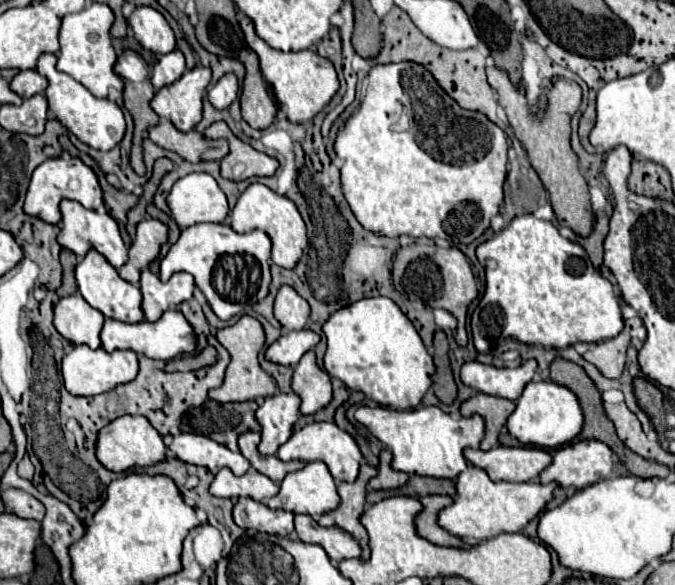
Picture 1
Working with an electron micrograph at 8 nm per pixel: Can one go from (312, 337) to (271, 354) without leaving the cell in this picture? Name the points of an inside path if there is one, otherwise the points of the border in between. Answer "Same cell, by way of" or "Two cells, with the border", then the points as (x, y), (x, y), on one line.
Same cell, by way of (281, 358)

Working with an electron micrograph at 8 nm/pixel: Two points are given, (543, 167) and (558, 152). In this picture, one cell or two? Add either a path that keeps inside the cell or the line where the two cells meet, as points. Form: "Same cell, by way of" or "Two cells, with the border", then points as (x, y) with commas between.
Same cell, by way of (552, 163)

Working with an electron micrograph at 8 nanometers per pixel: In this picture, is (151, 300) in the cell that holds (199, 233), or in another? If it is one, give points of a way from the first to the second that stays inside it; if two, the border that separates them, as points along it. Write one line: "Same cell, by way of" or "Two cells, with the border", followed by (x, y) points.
Two cells, with the border (159, 275), (162, 282), (168, 282), (174, 274), (187, 272), (195, 278), (195, 287)

